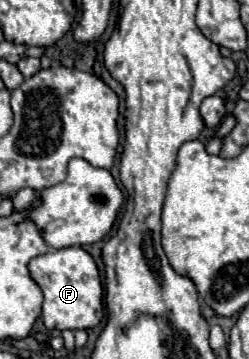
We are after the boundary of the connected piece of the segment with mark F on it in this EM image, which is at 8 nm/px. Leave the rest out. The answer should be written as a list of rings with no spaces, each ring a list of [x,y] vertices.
[[[69,246],[61,250],[51,250],[47,254],[35,256],[29,262],[31,278],[43,290],[43,324],[47,330],[87,330],[95,328],[103,320],[103,286],[101,274],[91,258],[81,246]]]

